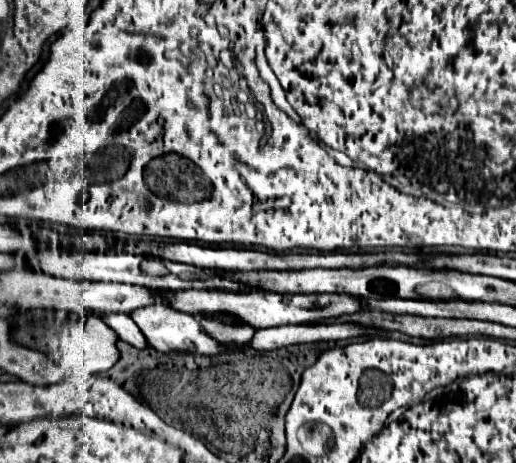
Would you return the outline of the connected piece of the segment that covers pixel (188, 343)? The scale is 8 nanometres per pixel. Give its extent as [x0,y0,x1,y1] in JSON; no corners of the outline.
[131,306,241,356]

